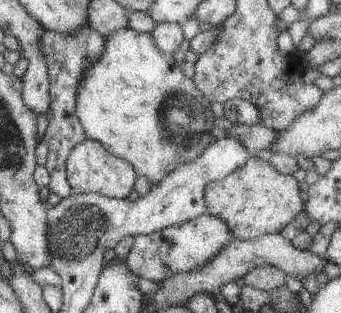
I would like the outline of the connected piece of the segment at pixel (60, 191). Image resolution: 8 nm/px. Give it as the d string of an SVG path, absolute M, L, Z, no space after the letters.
M87 24L74 35L45 31L40 38L39 46L43 58L47 61L51 99L48 111L45 113L48 117L48 128L43 139L43 142L48 145L48 161L45 165L50 178L48 188L56 195L65 198L73 194L67 180L65 163L74 146L86 139L84 128L76 115L78 88L87 67L94 65L102 57L106 38Z

